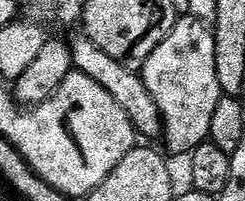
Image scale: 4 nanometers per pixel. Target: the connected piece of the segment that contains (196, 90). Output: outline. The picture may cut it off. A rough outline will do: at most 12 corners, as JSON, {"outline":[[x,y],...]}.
{"outline":[[176,18],[141,74],[162,142],[186,156],[210,140],[215,32]]}

